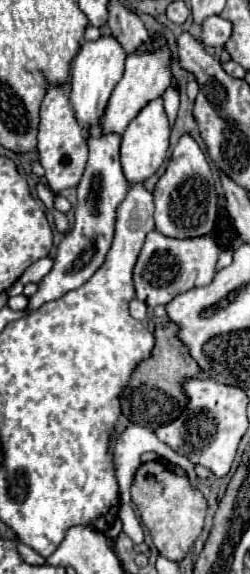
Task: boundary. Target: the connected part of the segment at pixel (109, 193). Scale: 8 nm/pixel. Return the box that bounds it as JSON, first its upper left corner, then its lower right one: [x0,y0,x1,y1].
[17,124,129,316]

